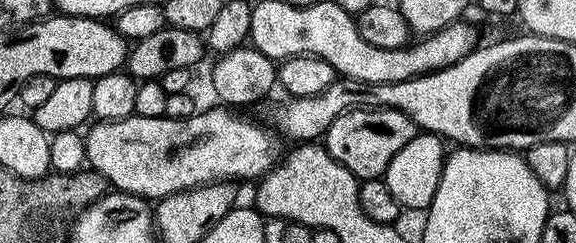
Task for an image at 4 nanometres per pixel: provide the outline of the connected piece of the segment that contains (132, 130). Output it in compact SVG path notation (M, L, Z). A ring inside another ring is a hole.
M216 107L198 111L186 120L134 114L122 120L94 123L94 128L83 136L88 167L104 176L116 191L144 196L150 202L200 184L237 182L237 179L256 181L275 163L274 133L264 123L256 124L240 116L237 113L240 111Z

